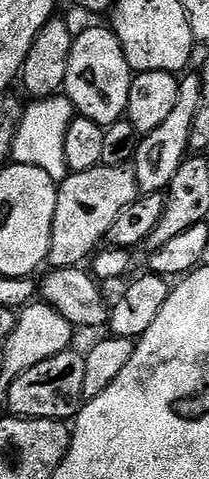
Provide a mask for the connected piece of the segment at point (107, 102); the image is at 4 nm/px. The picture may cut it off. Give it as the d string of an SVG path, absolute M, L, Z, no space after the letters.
M107 25L92 26L75 35L70 52L70 64L66 68L64 90L72 101L75 113L81 118L89 118L107 128L121 121L128 113L130 84L134 71L128 66L119 40Z

